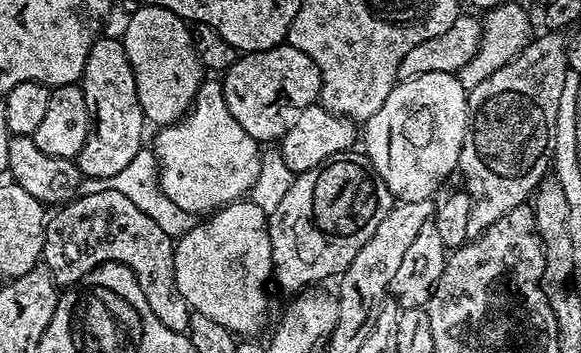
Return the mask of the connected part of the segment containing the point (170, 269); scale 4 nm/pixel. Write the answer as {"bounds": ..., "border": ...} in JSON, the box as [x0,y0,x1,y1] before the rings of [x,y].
{"bounds":[41,189,193,332],"border":[[[110,189],[96,194],[76,196],[68,200],[56,213],[59,214],[52,221],[50,218],[46,222],[47,234],[41,258],[42,264],[46,265],[53,275],[56,285],[60,287],[78,285],[79,280],[89,275],[89,271],[93,271],[97,265],[116,261],[129,267],[129,271],[133,271],[137,283],[141,283],[141,291],[145,291],[145,299],[149,302],[149,307],[153,307],[153,315],[157,315],[157,319],[161,319],[161,323],[165,323],[169,331],[187,332],[193,310],[185,295],[177,291],[175,241],[169,235],[165,235],[165,231],[161,231],[161,227],[157,227],[157,223],[153,223],[153,219],[149,219],[149,215],[141,211],[141,207],[136,207],[132,201],[125,199],[121,191]]]}

